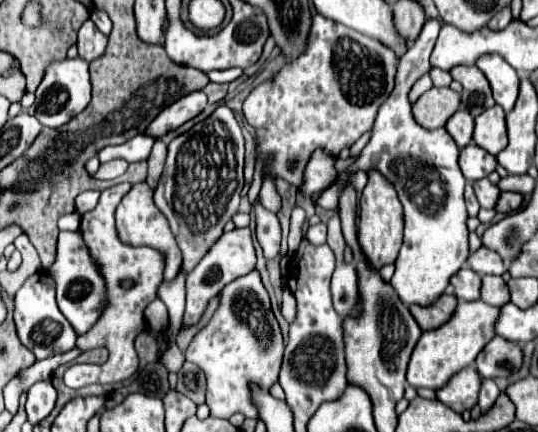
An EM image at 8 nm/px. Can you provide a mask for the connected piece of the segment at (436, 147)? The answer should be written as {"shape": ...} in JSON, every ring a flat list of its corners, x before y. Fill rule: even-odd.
{"shape":[[427,19,413,47,409,47,407,55,399,59,393,95,379,109,373,125,373,135,357,163,351,167,351,171,377,169,395,185,405,211,405,237,395,261,395,275,391,277,391,285,397,295,401,295,403,303,417,303,423,307,435,303,447,291,451,277,469,259,469,215,463,199,465,177,457,163,459,147,447,129,423,129,413,119,411,105,407,101,407,93,413,83,431,71,429,55,437,41,439,29,439,19]]}

